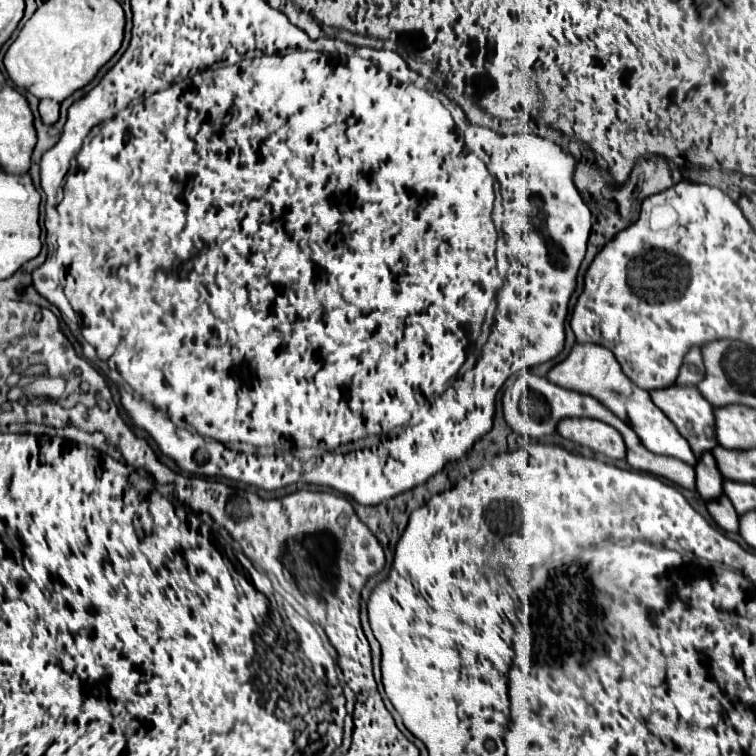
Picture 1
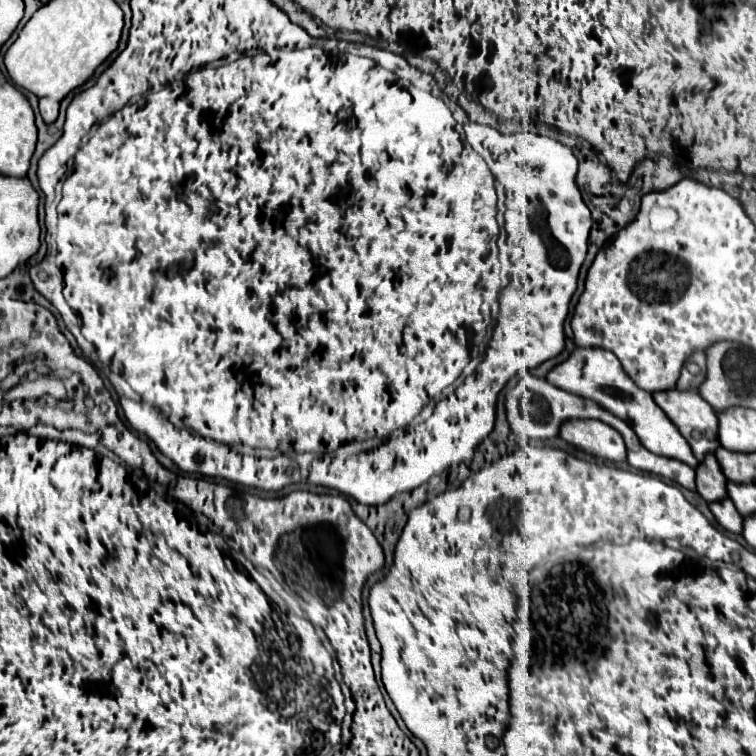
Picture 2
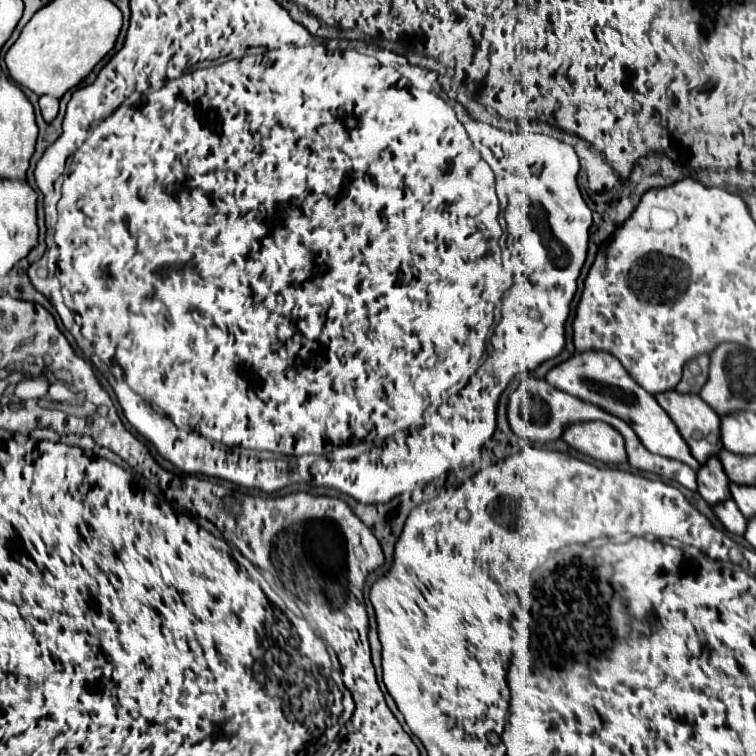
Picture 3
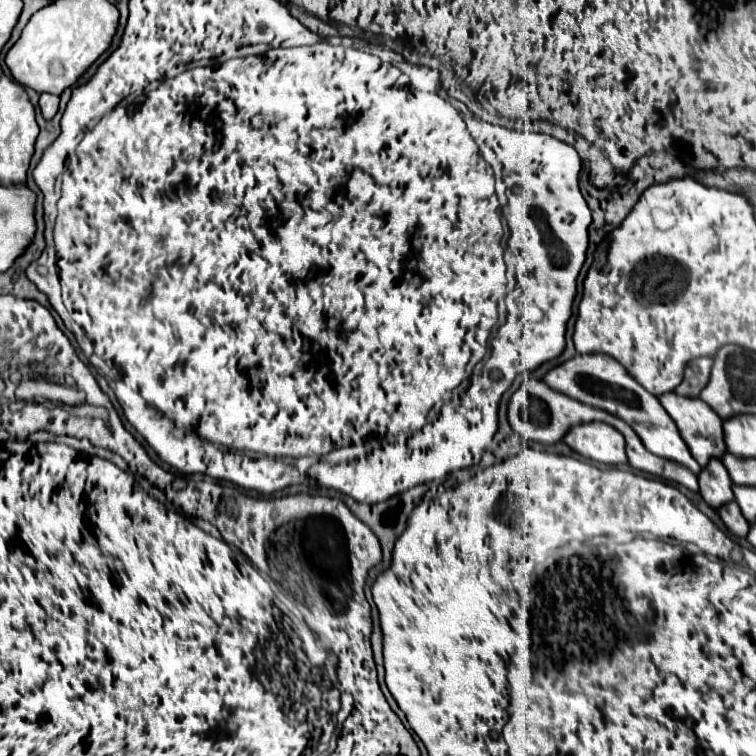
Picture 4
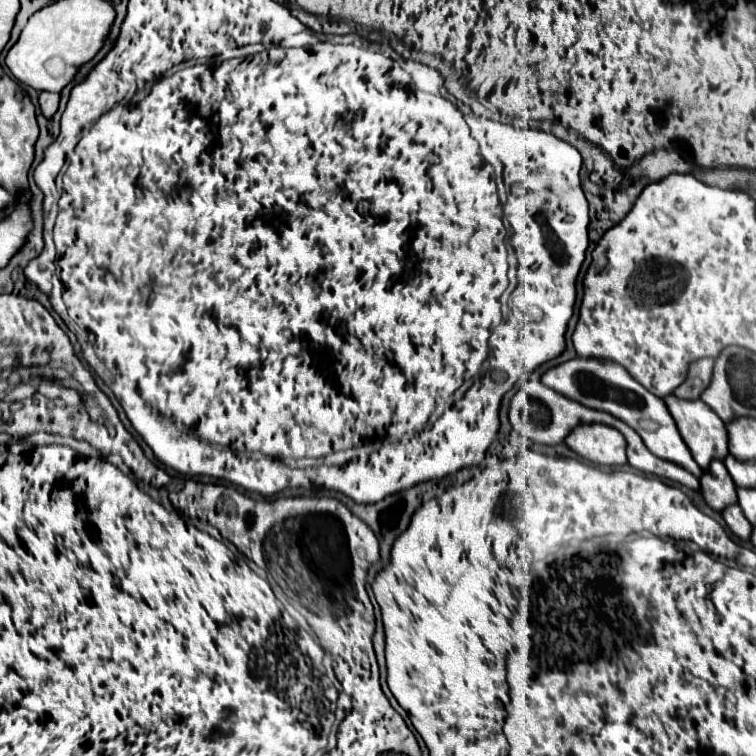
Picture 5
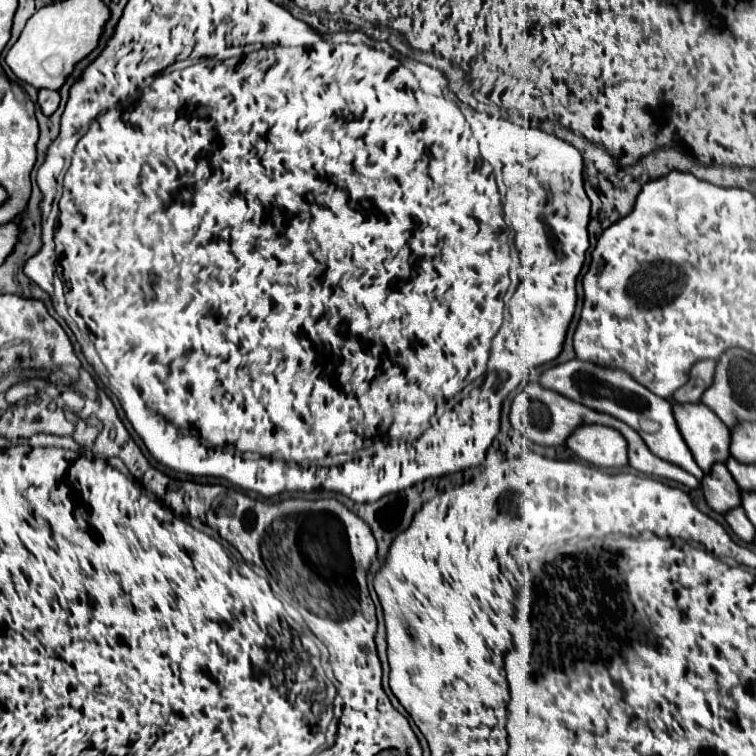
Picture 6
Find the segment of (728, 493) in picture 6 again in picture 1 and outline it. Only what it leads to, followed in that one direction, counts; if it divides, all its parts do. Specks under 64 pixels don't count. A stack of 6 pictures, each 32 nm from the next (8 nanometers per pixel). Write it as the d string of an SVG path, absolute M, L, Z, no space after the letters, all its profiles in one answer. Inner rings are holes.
M704 452L698 458L694 470L696 470L696 490L704 500L714 500L722 496L722 474L718 472L716 460L710 452Z

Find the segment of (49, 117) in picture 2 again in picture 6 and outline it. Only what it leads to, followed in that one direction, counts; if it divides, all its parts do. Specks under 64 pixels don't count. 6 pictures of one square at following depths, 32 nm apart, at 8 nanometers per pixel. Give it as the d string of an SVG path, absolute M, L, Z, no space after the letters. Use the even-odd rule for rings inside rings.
M40 90L38 92L38 104L40 104L44 116L52 116L58 108L58 102L60 102L60 94L56 90Z

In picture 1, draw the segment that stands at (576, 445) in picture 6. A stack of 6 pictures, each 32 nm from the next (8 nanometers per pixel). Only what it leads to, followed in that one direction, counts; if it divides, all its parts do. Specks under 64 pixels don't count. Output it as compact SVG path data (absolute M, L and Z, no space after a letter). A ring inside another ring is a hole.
M564 418L556 426L558 434L586 446L610 460L624 460L626 446L616 428L592 418Z

